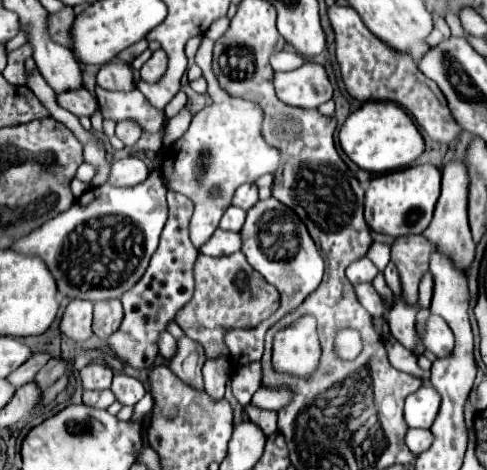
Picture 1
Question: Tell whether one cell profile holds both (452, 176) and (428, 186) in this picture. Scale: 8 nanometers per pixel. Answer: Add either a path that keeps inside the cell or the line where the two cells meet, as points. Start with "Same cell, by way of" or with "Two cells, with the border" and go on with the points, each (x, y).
Two cells, with the border (422, 234), (427, 230), (427, 227), (431, 224), (435, 212), (435, 207), (440, 197), (440, 186), (442, 181), (441, 169)

